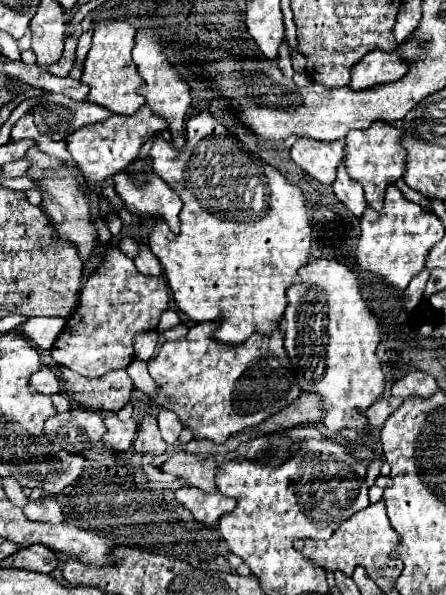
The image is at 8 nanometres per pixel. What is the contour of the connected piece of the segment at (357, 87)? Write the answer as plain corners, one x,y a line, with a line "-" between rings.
371,51
361,61
351,67
351,81
349,87
353,91
363,91
379,83
391,83
401,79
407,73
407,65
399,57
397,51
381,53

